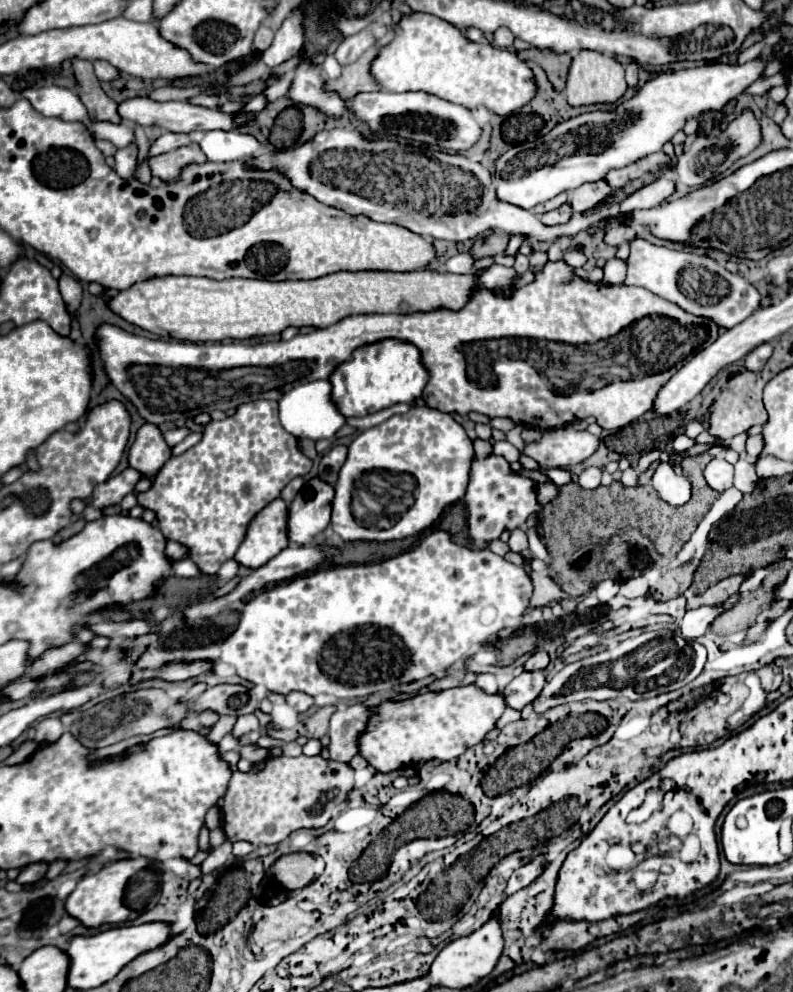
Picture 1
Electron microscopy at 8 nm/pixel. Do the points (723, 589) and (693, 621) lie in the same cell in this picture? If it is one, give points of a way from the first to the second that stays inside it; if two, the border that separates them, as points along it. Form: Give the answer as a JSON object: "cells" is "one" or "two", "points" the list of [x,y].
{"cells":"two","points":[[688,610],[707,605],[722,604],[722,602],[726,601],[731,595],[738,593]]}

